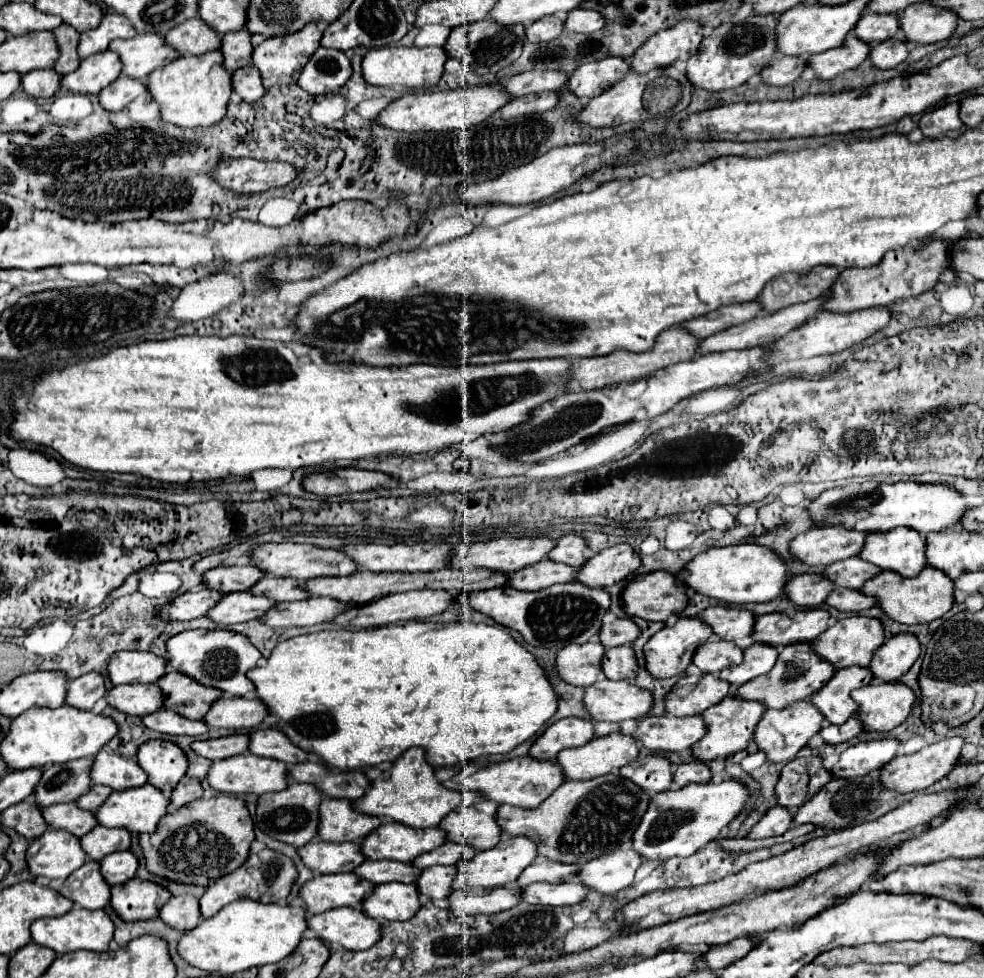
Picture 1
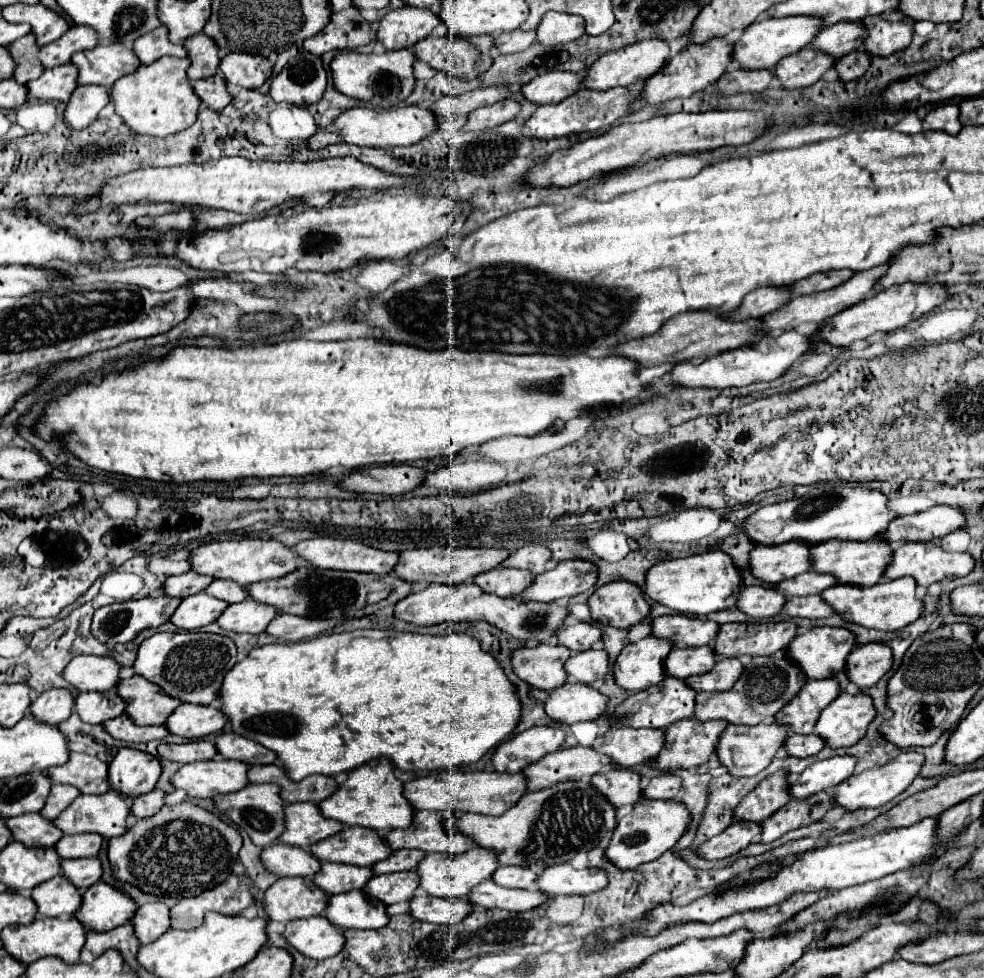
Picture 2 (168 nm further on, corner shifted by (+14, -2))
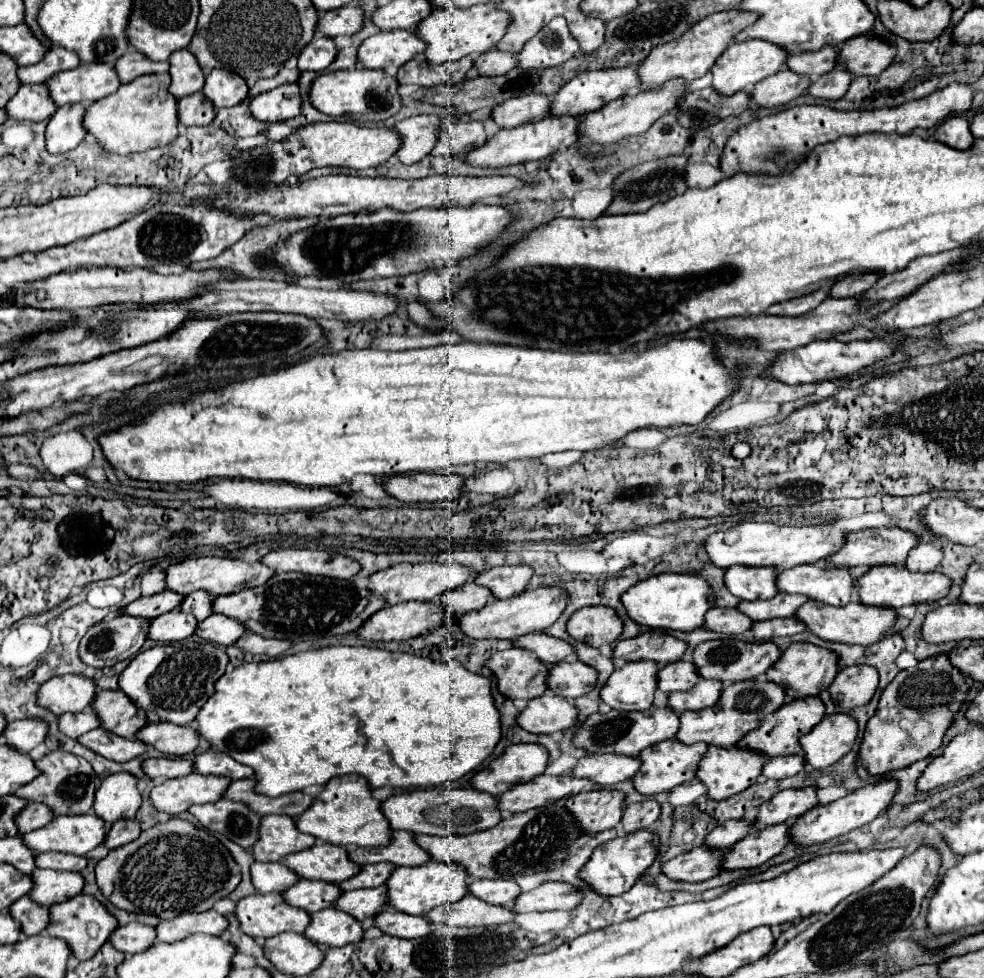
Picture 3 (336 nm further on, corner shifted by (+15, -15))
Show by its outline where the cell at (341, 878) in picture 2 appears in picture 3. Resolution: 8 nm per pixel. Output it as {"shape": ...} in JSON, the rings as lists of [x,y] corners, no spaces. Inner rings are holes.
{"shape":[[[300,880],[284,892],[284,900],[292,906],[304,908],[306,912],[318,912],[330,908],[342,896],[340,886],[322,880]]]}

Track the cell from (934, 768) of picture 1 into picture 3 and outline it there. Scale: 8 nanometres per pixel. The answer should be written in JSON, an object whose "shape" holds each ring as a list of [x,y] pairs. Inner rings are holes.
{"shape":[[[884,778],[876,784],[868,784],[864,788],[858,788],[854,792],[846,794],[840,800],[816,806],[796,820],[790,834],[800,842],[800,846],[810,846],[810,844],[816,844],[816,842],[826,842],[826,840],[832,840],[836,836],[842,836],[842,834],[846,834],[854,828],[860,828],[860,826],[872,822],[874,818],[878,818],[892,804],[892,800],[898,792],[898,786],[900,784],[898,784],[896,778]]]}

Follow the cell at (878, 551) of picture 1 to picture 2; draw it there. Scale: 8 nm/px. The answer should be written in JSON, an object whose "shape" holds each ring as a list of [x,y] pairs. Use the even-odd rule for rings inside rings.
{"shape":[[[833,539],[833,543],[819,543],[819,545],[809,547],[811,571],[829,573],[837,579],[837,583],[849,583],[849,585],[857,585],[857,587],[879,583],[881,571],[885,571],[885,567],[889,565],[891,553],[893,553],[891,547],[887,543],[881,543],[881,539],[869,539],[869,541],[861,541],[861,543],[853,543],[853,541],[841,543],[841,541]]]}

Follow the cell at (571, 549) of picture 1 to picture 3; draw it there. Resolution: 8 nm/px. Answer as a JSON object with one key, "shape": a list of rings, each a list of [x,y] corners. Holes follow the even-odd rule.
{"shape":[[[518,564],[518,566],[490,568],[476,578],[476,584],[486,586],[496,600],[504,600],[524,592],[530,578],[532,578],[532,568],[528,568],[526,564]]]}

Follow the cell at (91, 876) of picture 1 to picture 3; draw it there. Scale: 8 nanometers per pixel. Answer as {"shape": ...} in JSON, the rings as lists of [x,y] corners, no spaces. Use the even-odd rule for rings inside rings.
{"shape":[[[24,896],[24,898],[16,900],[10,906],[10,914],[12,914],[14,920],[20,922],[22,932],[26,936],[40,934],[48,926],[48,908],[44,908],[42,904],[32,904],[30,896]]]}

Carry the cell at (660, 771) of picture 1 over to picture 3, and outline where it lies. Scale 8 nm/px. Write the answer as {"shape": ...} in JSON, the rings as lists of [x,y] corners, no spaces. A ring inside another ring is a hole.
{"shape":[[[590,790],[568,798],[566,806],[576,816],[582,830],[590,836],[614,828],[624,812],[626,794],[620,790]]]}

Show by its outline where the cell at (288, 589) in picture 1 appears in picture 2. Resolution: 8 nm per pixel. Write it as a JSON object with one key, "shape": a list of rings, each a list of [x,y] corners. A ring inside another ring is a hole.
{"shape":[[[221,579],[209,583],[203,593],[211,595],[211,597],[217,597],[217,599],[221,599],[225,603],[241,603],[241,601],[249,599],[249,595],[245,595],[245,589],[241,585],[229,583],[229,581],[221,581]]]}

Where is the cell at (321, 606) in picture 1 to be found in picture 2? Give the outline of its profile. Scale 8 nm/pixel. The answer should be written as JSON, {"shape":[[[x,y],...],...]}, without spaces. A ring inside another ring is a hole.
{"shape":[[[247,599],[241,603],[229,605],[217,617],[217,623],[225,631],[257,635],[257,633],[263,633],[265,627],[269,625],[269,621],[275,617],[277,617],[277,611],[273,611],[273,607],[257,607],[257,603]]]}

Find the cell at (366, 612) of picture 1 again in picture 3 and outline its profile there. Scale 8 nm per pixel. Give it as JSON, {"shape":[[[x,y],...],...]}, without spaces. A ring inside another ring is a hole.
{"shape":[[[246,632],[238,642],[238,648],[242,648],[244,652],[250,654],[266,654],[266,656],[280,656],[284,654],[288,648],[292,648],[292,642],[288,640],[272,640],[272,638],[264,638],[264,636],[256,636],[252,632]]]}

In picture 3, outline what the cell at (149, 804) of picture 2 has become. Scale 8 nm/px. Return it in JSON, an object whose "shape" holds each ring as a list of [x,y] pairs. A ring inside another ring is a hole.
{"shape":[[[134,818],[134,820],[118,820],[116,824],[110,826],[104,844],[112,850],[112,848],[124,846],[124,844],[136,840],[140,832],[142,832],[142,828],[140,828],[140,820],[138,818]]]}

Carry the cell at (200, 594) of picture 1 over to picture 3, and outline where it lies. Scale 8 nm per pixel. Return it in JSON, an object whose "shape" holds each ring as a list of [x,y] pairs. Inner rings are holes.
{"shape":[[[110,612],[104,620],[96,622],[86,636],[80,642],[80,658],[94,668],[104,668],[104,666],[114,666],[120,660],[132,658],[138,654],[142,644],[148,638],[148,628],[150,628],[150,618],[138,618],[138,616],[128,616],[128,614],[116,614]]]}

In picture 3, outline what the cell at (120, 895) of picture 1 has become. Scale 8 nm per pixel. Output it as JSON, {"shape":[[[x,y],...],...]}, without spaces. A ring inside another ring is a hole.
{"shape":[[[78,894],[62,904],[52,904],[50,906],[50,924],[46,928],[46,932],[50,936],[56,936],[56,938],[62,938],[68,942],[72,954],[78,958],[78,960],[88,960],[92,958],[100,946],[104,942],[108,942],[108,936],[118,928],[118,920],[106,910],[106,906],[102,902],[98,902],[94,896],[86,896],[86,894]],[[90,924],[96,924],[98,926],[98,934],[96,936],[90,936],[88,934],[88,926]]]}

